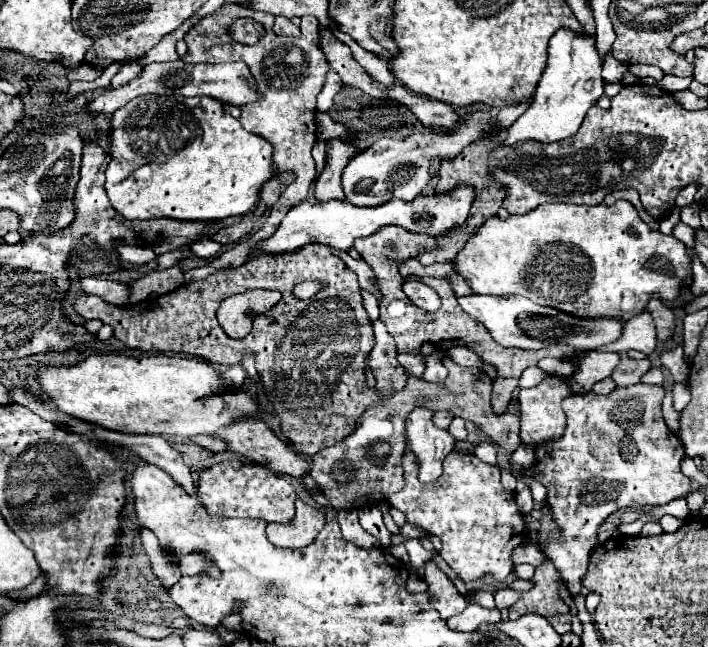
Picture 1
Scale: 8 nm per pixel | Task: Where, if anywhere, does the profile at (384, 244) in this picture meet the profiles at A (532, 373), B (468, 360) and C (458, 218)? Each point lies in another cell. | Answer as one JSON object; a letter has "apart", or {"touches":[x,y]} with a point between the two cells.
{"A":{"touches":[522,372]},"B":{"touches":[467,348]},"C":{"touches":[393,225]}}

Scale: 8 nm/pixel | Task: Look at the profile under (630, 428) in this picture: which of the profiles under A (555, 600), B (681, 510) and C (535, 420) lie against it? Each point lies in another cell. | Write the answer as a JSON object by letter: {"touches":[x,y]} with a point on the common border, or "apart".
{"A":{"touches":[559,575]},"B":{"touches":[666,504]},"C":{"touches":[564,423]}}

